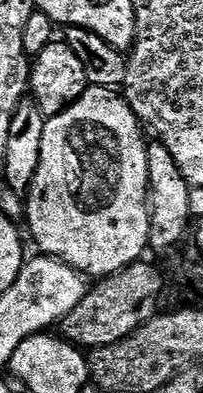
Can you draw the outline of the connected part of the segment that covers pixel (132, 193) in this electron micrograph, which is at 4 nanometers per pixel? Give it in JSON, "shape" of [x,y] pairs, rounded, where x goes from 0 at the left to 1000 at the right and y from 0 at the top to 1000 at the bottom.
{"shape":[[[429,216],[414,237],[355,267],[296,282],[266,300],[227,303],[217,356],[197,356],[197,417],[177,427],[177,448],[118,504],[128,565],[148,573],[148,595],[167,603],[172,621],[207,634],[192,639],[212,649],[335,669],[360,687],[379,687],[429,710],[498,712],[685,664],[714,649],[700,644],[724,644],[739,623],[739,461],[729,458],[729,387],[719,384],[729,361],[724,354],[700,354],[700,338],[709,338],[709,323],[621,262],[616,247],[576,226],[537,229],[488,219]]]}

